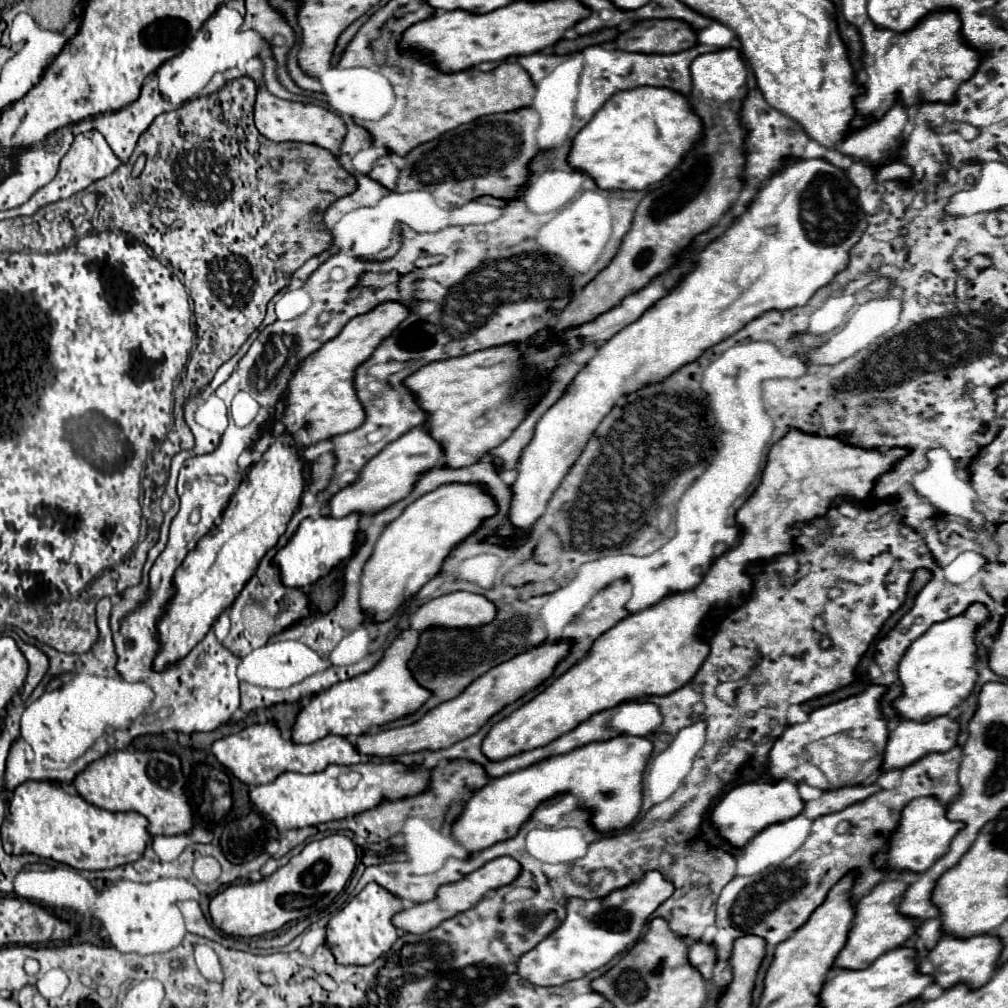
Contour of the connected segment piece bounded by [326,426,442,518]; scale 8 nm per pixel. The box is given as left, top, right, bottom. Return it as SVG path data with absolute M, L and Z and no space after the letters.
M426 426L412 428L412 432L406 432L404 436L400 436L392 444L388 444L380 454L376 454L360 470L360 476L356 482L338 490L328 500L328 504L326 504L328 516L344 518L344 516L354 514L354 512L362 514L362 516L376 514L376 512L384 510L386 506L394 504L396 500L402 500L404 496L408 496L408 492L412 492L414 484L418 482L420 474L434 468L440 460L442 460L440 444L436 444L436 440L432 440L432 436L428 436Z

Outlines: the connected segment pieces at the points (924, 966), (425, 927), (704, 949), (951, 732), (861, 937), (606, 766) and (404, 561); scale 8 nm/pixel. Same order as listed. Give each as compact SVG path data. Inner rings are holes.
M988 934L972 936L968 940L960 940L954 936L942 936L938 944L920 960L918 972L932 976L934 982L942 986L944 990L954 988L958 984L966 984L970 990L976 990L992 978L1000 950L1002 950L1002 942L996 936L988 936Z
M502 856L502 858L490 860L488 864L484 864L482 868L478 868L476 872L464 876L462 880L440 886L438 892L436 892L436 896L434 896L432 900L406 906L404 910L400 910L400 912L392 918L392 924L394 924L396 928L404 930L404 932L410 932L410 934L430 932L430 930L436 928L440 922L444 922L444 920L456 916L456 914L460 914L460 912L466 912L466 910L470 910L472 906L476 906L488 890L496 890L496 888L500 888L500 886L510 884L518 874L520 874L520 864L518 864L514 858Z
M696 942L696 944L690 948L688 960L690 960L690 964L692 964L702 976L710 976L710 974L712 974L712 968L714 968L714 964L716 964L714 946L706 946L706 944L702 944L702 942Z
M940 716L940 720L930 720L928 724L912 724L910 720L902 720L892 732L888 746L884 750L884 760L880 772L890 772L890 770L904 770L906 766L918 762L926 754L932 752L948 752L950 748L956 746L956 736L958 736L958 722L950 720L948 716Z
M884 880L876 884L868 896L856 902L854 906L854 922L848 934L848 942L842 948L840 956L836 956L832 968L840 970L864 970L888 950L902 946L916 930L916 920L904 920L904 916L896 916L896 900L904 894L906 884L900 880Z
M616 736L608 742L592 742L586 744L584 748L576 748L568 754L562 756L552 756L548 760L542 760L538 764L532 764L528 768L516 770L512 774L500 776L490 780L486 786L482 786L480 790L476 790L472 794L472 798L466 802L462 814L452 822L452 838L462 844L468 854L476 854L482 852L498 842L510 840L516 836L516 832L520 830L520 826L530 818L530 814L536 810L536 806L560 792L570 792L574 796L578 796L580 804L584 808L590 810L592 814L592 824L596 830L600 832L612 832L612 830L620 830L632 824L632 820L638 816L640 812L640 804L642 804L642 778L644 778L644 770L646 764L650 760L652 754L652 742L648 738L642 736Z
M446 484L444 488L436 488L420 496L402 512L400 518L388 524L376 542L374 552L362 570L362 612L376 624L392 618L404 600L414 596L438 574L448 552L472 534L484 518L496 512L498 508L492 496L488 496L484 488L476 488L476 484Z

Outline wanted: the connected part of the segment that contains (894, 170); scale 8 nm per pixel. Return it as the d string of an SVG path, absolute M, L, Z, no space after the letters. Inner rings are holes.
M892 162L880 168L878 180L908 180L912 176L912 170L904 162Z

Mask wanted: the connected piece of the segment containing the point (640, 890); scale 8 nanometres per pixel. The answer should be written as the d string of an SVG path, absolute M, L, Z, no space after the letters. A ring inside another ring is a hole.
M650 870L640 880L612 890L606 898L570 898L566 902L564 922L536 948L518 958L518 974L536 986L560 986L606 966L614 956L630 948L642 936L650 916L674 894L674 890L674 884L662 872Z

